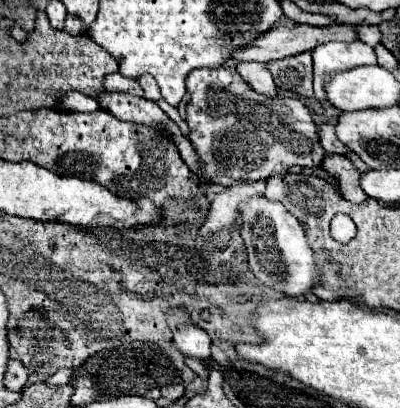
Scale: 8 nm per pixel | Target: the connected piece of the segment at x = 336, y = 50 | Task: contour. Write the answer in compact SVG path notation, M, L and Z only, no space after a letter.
M363 41L353 43L321 43L313 49L313 69L315 69L315 97L317 101L325 103L325 91L323 81L339 71L347 71L361 65L375 65L377 55L373 47L369 47Z

